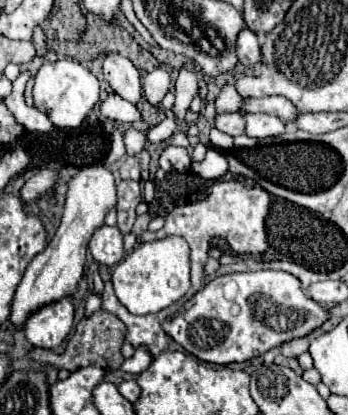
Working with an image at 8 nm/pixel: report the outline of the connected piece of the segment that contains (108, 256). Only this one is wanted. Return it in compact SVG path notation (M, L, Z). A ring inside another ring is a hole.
M99 227L91 241L89 251L99 265L117 265L123 259L123 235L117 227Z

